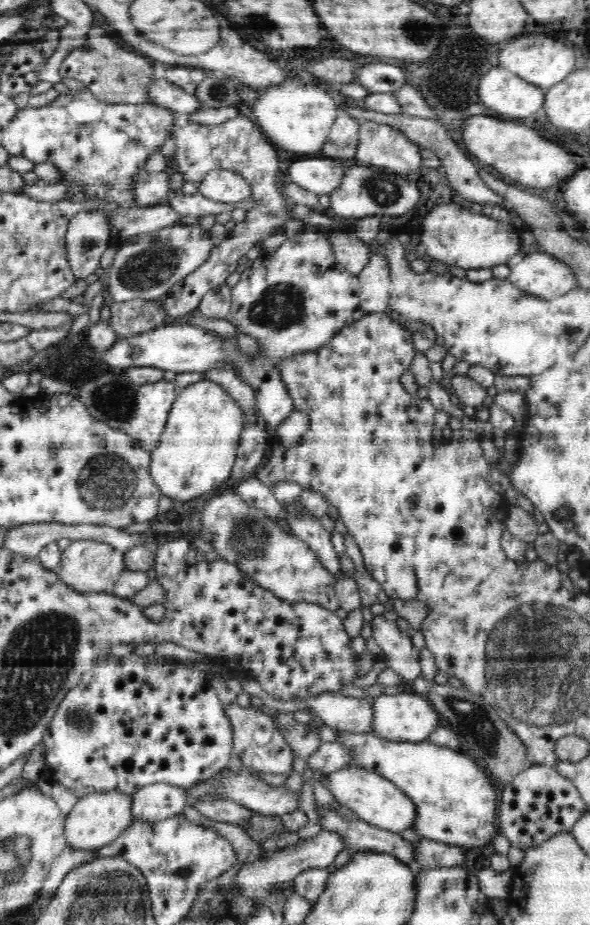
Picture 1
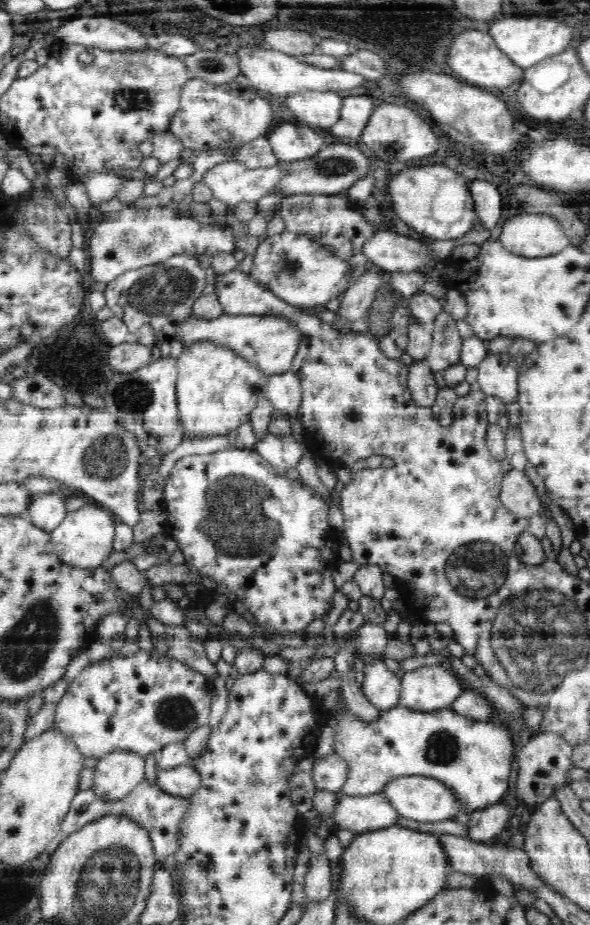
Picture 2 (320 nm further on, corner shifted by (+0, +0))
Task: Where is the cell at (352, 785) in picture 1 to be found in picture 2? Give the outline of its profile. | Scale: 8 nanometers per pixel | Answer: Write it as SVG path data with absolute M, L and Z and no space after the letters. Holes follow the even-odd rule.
M410 775L392 779L386 784L382 793L386 793L386 797L396 808L398 816L418 822L440 822L441 820L454 819L456 814L460 814L464 810L462 803L458 801L458 797L454 795L454 791L450 790L448 785L428 776Z

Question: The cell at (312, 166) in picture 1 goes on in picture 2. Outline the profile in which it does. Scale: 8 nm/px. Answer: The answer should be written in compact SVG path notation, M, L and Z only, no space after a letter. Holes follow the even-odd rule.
M297 122L279 123L267 136L274 155L282 162L310 160L328 144L324 138L313 127Z

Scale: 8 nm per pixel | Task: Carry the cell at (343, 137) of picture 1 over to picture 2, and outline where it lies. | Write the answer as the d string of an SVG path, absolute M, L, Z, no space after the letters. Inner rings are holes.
M370 95L347 96L343 98L340 118L328 132L330 136L351 138L359 141L364 128L372 116L372 111L378 100L372 100Z

